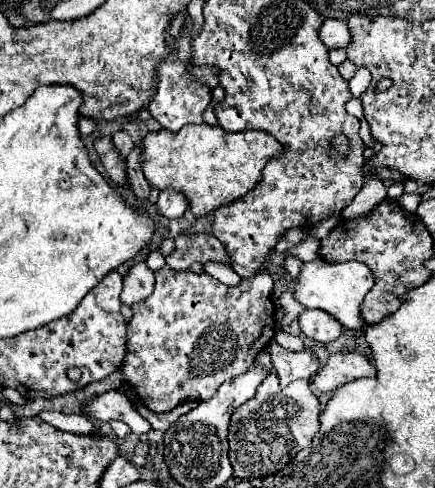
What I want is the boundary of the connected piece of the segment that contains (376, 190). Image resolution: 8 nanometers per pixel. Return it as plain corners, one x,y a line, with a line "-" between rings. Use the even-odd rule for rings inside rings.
365,177
365,183
353,203
343,211
345,219
355,219
361,217
369,211
373,211
375,205
379,205
387,197
387,187
381,183
379,177

